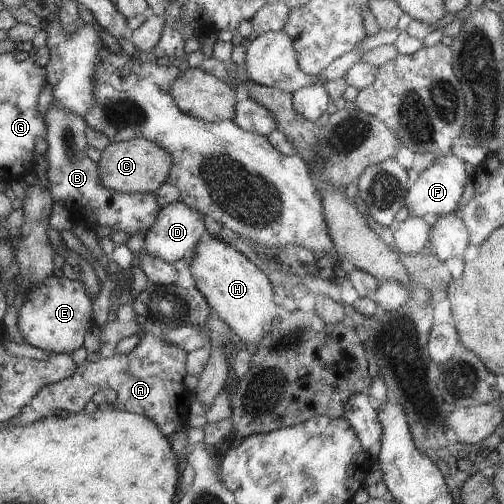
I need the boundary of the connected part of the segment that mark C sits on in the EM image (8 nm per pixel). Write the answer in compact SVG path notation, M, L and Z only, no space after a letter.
M136 137L127 141L115 141L101 152L98 162L99 181L105 188L119 193L150 194L156 193L167 183L173 169L173 156L154 142Z

